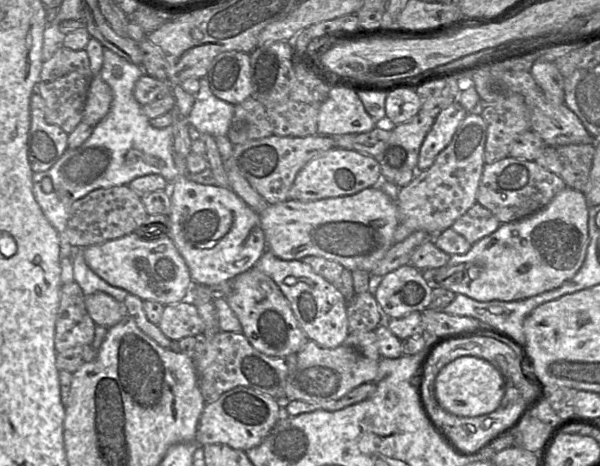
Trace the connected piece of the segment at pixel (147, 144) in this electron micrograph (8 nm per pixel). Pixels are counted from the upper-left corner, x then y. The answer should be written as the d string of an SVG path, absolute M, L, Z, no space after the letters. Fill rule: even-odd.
M103 48L104 60L101 69L102 79L110 86L113 100L107 115L94 127L89 138L77 148L68 148L57 162L48 170L33 173L33 194L42 209L43 214L56 229L60 242L60 259L72 257L73 246L70 244L67 223L72 204L88 193L99 188L110 188L126 185L140 176L158 174L172 183L180 174L174 162L174 128L168 126L163 129L151 125L150 119L141 110L141 105L135 99L133 90L137 80L144 75L144 70L128 62L110 49Z

